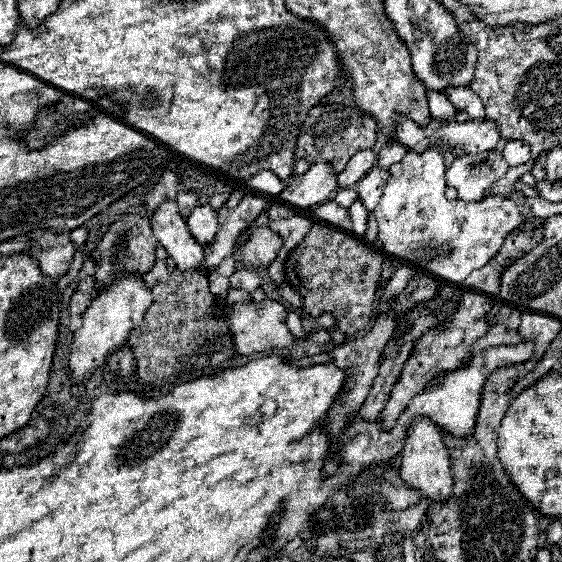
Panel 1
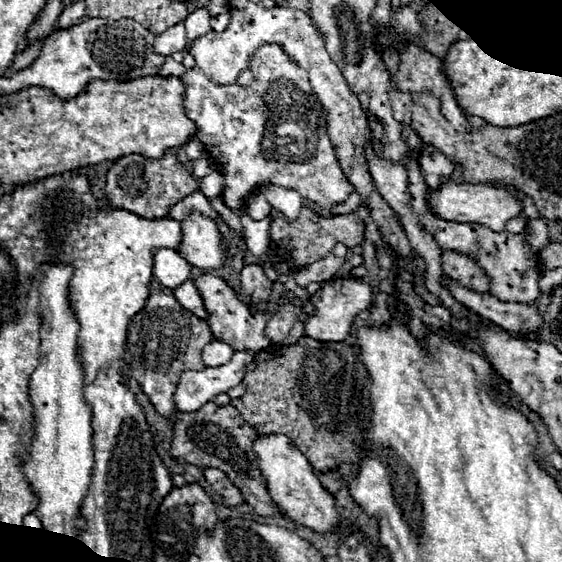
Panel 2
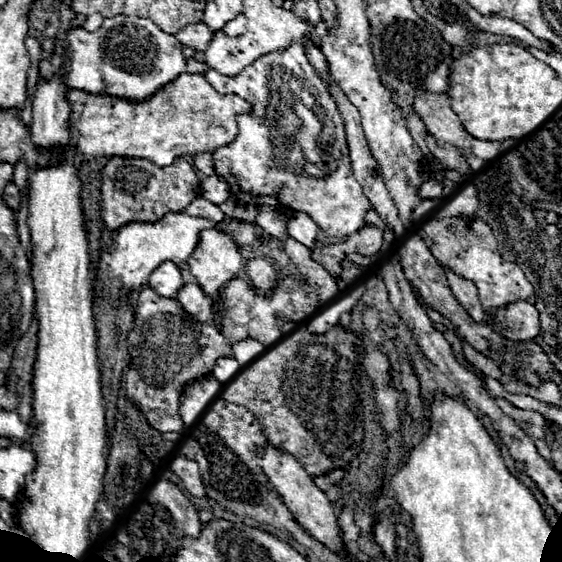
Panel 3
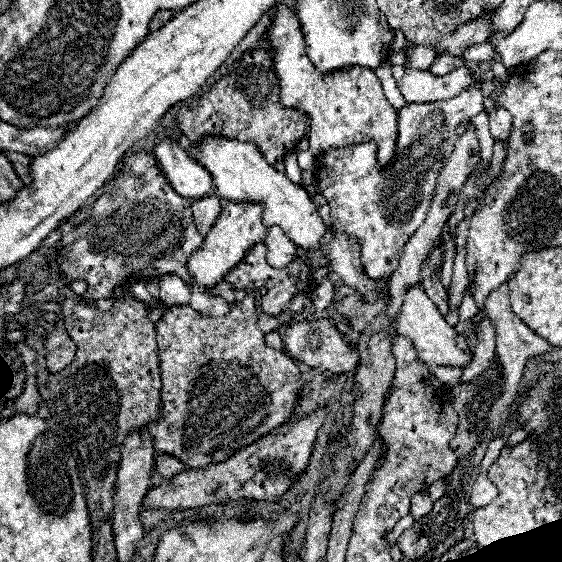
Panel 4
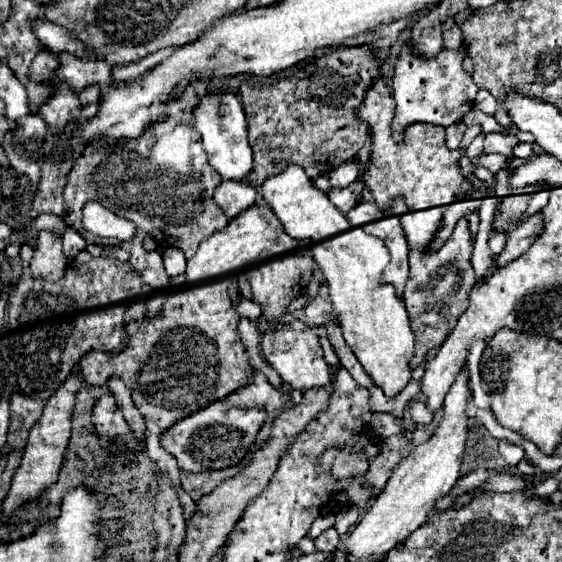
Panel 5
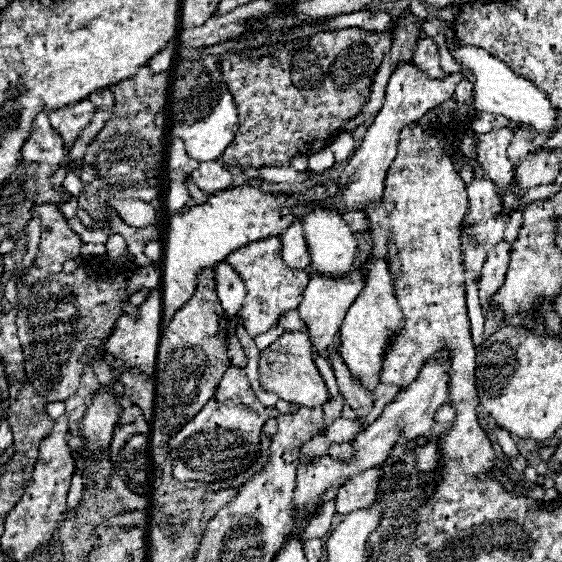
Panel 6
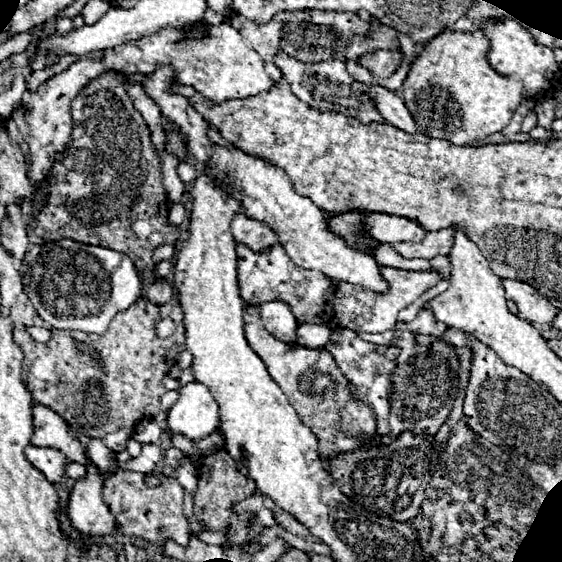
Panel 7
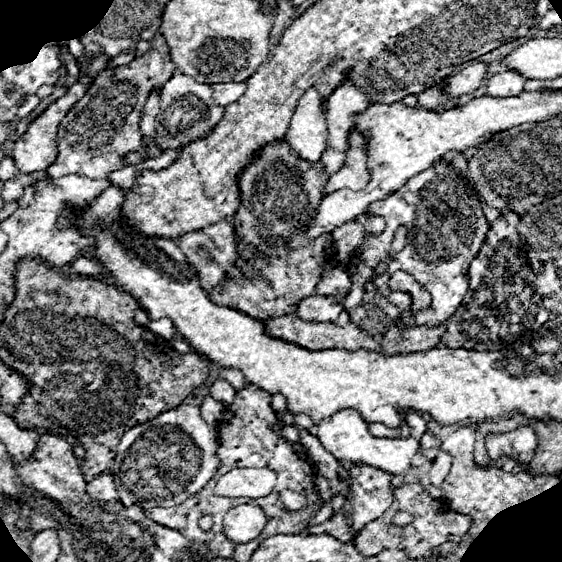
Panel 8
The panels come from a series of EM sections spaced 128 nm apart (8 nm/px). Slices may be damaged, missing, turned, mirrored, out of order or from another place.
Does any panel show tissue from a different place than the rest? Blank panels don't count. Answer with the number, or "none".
none

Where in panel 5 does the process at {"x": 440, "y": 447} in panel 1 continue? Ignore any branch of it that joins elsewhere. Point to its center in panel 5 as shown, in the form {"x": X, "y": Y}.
{"x": 376, "y": 325}

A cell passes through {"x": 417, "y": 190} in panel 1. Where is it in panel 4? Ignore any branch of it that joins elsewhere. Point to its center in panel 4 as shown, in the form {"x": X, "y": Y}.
{"x": 385, "y": 208}

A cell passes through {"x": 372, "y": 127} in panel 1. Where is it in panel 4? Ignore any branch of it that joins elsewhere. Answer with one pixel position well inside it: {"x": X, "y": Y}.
{"x": 245, "y": 105}

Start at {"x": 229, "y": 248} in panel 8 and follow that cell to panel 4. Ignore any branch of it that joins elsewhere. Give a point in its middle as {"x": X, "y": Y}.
{"x": 283, "y": 252}

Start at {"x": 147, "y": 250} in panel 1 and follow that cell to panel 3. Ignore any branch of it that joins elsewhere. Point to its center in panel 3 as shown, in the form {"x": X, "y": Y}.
{"x": 224, "y": 438}

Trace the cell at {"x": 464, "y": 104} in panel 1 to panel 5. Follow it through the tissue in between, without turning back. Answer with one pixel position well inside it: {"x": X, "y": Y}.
{"x": 495, "y": 143}

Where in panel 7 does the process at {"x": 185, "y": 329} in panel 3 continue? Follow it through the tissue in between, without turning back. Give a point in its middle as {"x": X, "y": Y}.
{"x": 108, "y": 406}

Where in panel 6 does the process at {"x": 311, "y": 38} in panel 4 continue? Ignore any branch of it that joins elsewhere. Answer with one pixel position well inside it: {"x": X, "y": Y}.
{"x": 409, "y": 96}

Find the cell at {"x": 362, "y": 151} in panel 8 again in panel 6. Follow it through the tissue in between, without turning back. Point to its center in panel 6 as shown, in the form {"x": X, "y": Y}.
{"x": 287, "y": 367}

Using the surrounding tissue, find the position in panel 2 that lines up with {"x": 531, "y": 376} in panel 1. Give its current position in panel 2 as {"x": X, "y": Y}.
{"x": 457, "y": 80}

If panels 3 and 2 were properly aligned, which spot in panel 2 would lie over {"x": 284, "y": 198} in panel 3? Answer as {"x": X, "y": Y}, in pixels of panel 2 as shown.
{"x": 272, "y": 190}

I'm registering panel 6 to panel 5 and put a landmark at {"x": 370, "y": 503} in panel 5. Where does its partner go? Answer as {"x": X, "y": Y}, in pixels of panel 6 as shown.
{"x": 359, "y": 508}

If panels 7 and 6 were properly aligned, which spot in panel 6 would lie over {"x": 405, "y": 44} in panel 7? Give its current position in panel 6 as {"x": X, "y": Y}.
{"x": 546, "y": 304}

